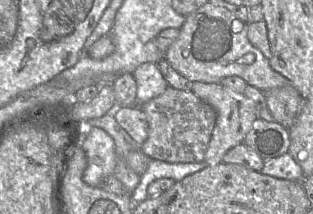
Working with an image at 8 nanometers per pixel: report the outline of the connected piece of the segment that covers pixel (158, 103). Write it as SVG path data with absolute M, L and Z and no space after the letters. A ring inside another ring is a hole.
M168 88L140 106L148 121L148 137L141 150L150 158L168 163L203 162L216 122L216 112L192 91Z

